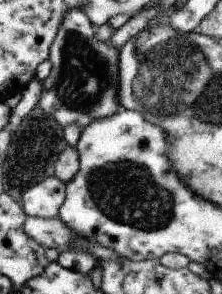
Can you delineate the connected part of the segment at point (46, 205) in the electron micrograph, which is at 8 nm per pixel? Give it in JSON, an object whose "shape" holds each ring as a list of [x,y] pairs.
{"shape":[[[57,176],[32,187],[21,200],[24,212],[31,217],[56,219],[67,197],[67,184]]]}

